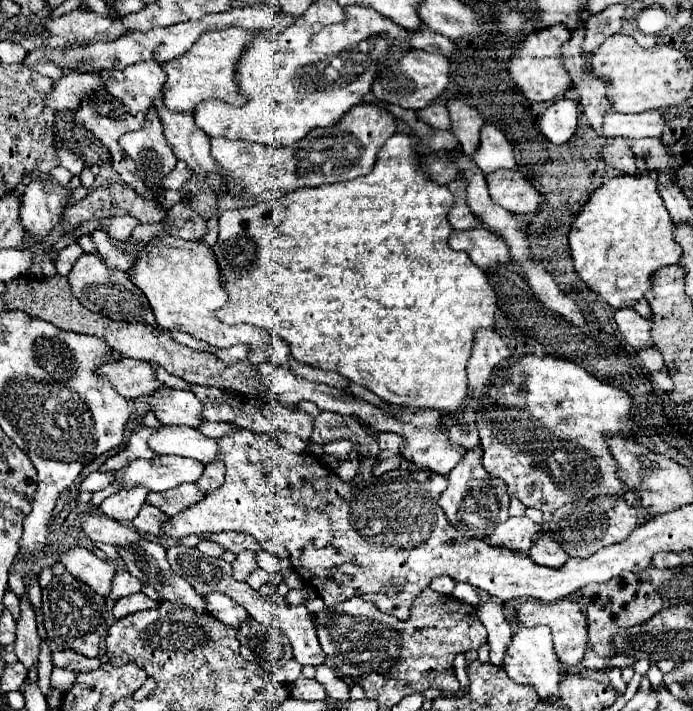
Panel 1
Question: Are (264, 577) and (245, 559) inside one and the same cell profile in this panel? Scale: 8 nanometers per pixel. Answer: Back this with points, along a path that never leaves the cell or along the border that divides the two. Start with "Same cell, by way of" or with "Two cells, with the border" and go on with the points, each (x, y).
Two cells, with the border (247, 582), (248, 577), (252, 574), (252, 571), (255, 571), (259, 567)

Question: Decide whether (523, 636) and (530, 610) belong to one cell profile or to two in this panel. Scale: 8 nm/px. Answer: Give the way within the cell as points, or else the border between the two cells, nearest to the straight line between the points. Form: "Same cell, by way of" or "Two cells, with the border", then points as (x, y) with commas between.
Two cells, with the border (523, 626), (535, 627), (536, 625), (545, 625), (551, 629), (554, 651), (557, 658), (565, 665), (566, 671)

